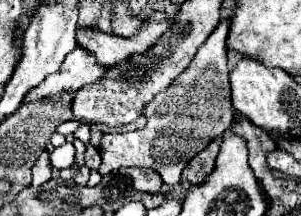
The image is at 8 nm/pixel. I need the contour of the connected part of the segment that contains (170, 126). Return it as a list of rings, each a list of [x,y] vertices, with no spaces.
[[[224,18],[216,30],[208,36],[208,40],[200,46],[196,56],[192,58],[188,70],[164,90],[164,94],[158,94],[146,108],[146,128],[136,132],[124,132],[124,134],[104,134],[102,144],[98,148],[102,156],[102,164],[98,172],[106,176],[108,172],[114,172],[124,166],[136,166],[136,168],[150,168],[156,170],[164,184],[174,186],[180,182],[180,174],[186,168],[186,164],[202,152],[214,138],[222,136],[222,132],[230,126],[234,120],[232,114],[232,102],[230,102],[230,82],[228,82],[228,22],[230,18]]]

